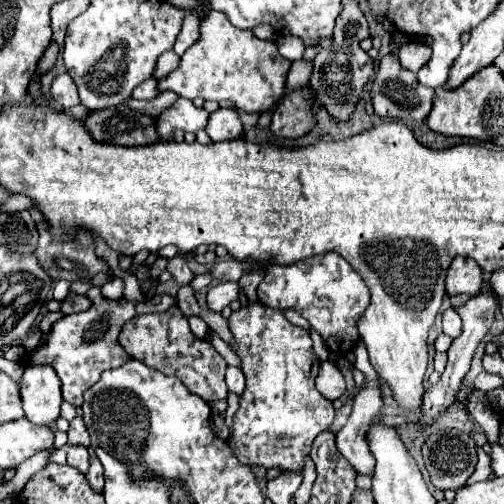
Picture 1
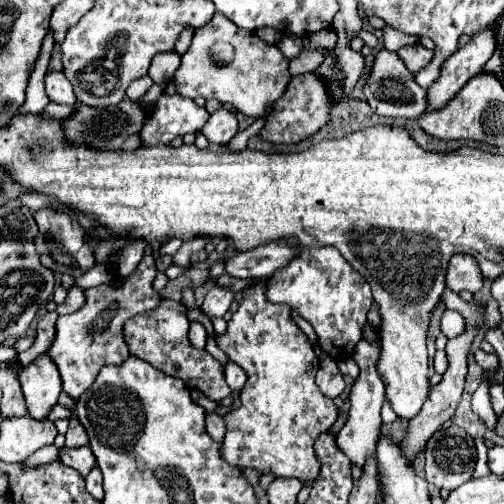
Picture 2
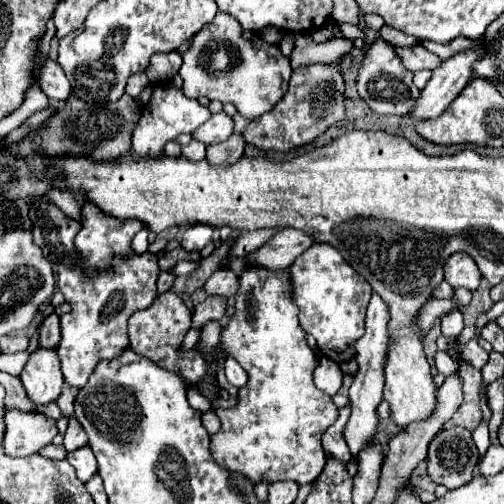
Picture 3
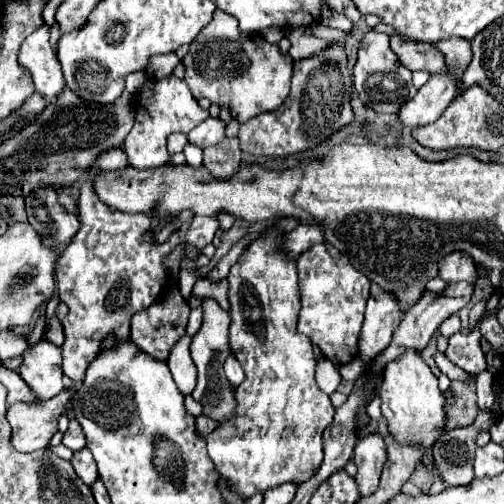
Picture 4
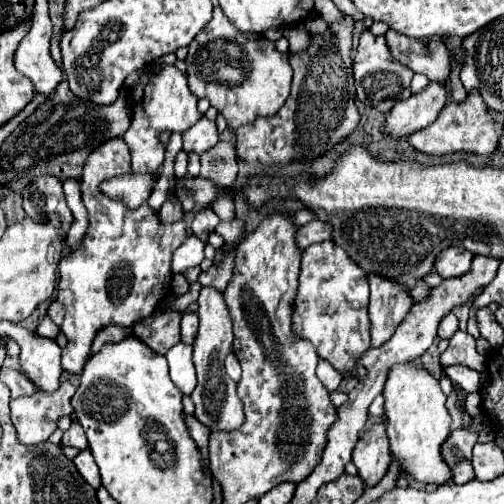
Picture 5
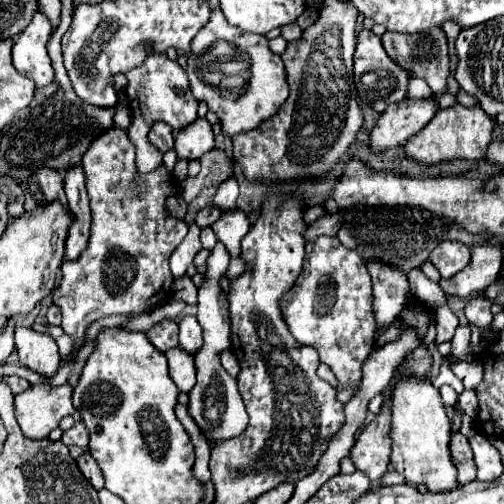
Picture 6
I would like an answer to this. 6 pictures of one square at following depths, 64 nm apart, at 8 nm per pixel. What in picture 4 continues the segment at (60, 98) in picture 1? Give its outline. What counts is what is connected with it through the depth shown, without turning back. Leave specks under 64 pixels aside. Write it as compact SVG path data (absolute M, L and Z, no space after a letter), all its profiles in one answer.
M42 24L20 46L18 62L32 74L36 92L54 100L64 90L64 74L50 42L50 26Z

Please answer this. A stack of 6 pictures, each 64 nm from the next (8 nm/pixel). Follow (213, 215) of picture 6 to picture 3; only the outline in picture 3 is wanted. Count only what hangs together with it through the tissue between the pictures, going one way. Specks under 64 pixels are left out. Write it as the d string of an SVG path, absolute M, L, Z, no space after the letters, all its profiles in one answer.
M196 224L182 234L180 244L188 252L200 252L212 240L212 236L214 236L214 228L208 228L208 224Z

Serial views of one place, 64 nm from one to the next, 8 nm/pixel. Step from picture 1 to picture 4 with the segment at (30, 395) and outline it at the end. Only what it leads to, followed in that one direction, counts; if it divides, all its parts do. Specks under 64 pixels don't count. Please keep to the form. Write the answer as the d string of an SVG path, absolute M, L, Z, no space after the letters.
M42 336L38 344L26 346L22 356L24 360L20 364L20 376L40 400L48 400L64 388L60 368L62 350L56 344Z

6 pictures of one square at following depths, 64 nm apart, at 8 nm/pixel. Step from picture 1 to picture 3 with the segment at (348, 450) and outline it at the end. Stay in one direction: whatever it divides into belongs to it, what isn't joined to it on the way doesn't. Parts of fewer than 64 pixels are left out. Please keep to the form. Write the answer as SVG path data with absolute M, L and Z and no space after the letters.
M372 292L368 312L366 312L366 332L364 336L354 344L356 346L356 362L358 362L358 372L354 374L354 382L350 386L350 404L352 404L352 416L350 422L344 430L344 438L350 446L350 452L356 456L366 444L370 444L378 426L378 416L376 416L376 406L382 400L382 388L384 388L384 356L388 350L388 304Z

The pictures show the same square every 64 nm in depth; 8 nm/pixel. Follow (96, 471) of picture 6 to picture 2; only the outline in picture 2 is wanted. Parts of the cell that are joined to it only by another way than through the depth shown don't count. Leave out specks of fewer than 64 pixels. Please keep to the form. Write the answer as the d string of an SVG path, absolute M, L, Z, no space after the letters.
M78 446L78 448L62 448L60 450L60 462L76 468L82 478L88 476L88 472L96 466L90 446Z

